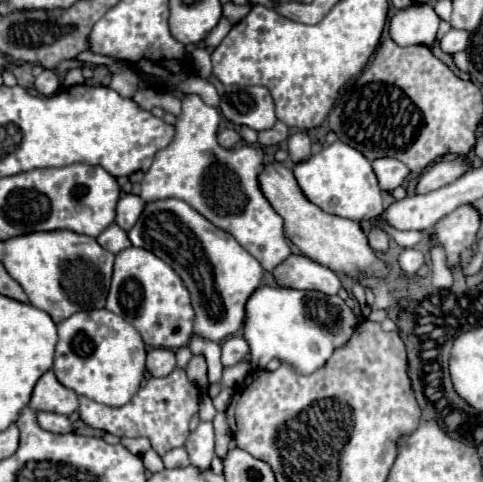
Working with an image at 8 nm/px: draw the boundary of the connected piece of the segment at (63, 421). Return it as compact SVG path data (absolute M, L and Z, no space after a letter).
M37 412L37 422L43 430L53 432L53 434L67 434L73 432L73 422L67 416L53 414L53 412Z

